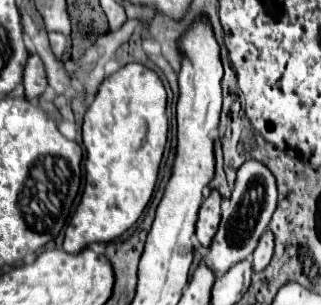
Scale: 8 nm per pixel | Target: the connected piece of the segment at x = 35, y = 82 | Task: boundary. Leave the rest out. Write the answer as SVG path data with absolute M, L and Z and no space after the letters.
M28 54L28 62L24 68L24 88L26 88L26 98L30 102L36 102L38 96L46 90L48 82L46 82L46 72L44 72L44 64L40 60L38 54Z

